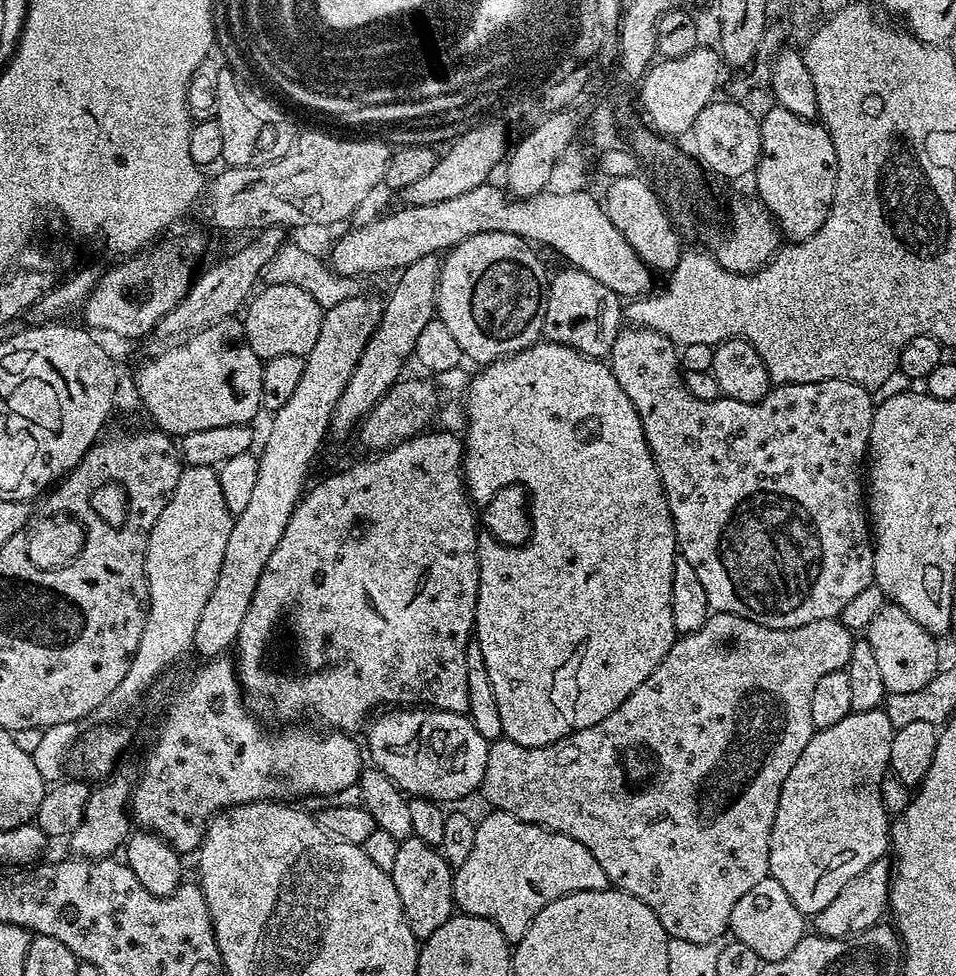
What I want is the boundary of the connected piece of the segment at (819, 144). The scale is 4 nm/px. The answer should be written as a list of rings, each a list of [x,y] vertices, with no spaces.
[[[772,106],[760,121],[760,161],[756,163],[754,181],[761,204],[776,221],[776,227],[788,242],[810,239],[826,222],[836,189],[836,155],[834,142],[824,125],[803,120],[798,114]]]

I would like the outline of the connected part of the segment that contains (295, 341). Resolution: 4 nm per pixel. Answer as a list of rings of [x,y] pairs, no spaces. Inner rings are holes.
[[[268,284],[262,288],[249,299],[242,312],[244,340],[250,350],[254,350],[261,362],[278,358],[278,354],[307,356],[310,350],[314,350],[314,342],[318,342],[318,330],[322,330],[325,309],[314,302],[314,298],[310,298],[302,286]]]

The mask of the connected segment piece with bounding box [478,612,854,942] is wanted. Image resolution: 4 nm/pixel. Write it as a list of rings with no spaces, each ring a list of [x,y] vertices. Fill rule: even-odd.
[[[712,612],[702,626],[702,630],[694,630],[694,634],[686,634],[677,638],[670,646],[666,658],[662,658],[662,662],[654,670],[654,674],[650,674],[650,678],[646,678],[646,682],[642,682],[642,686],[638,686],[638,690],[634,690],[634,694],[630,694],[630,698],[626,698],[626,702],[622,702],[622,706],[618,706],[618,710],[614,710],[614,714],[610,714],[602,722],[598,722],[586,730],[578,730],[550,746],[538,746],[537,748],[518,746],[518,742],[503,738],[491,741],[488,745],[485,774],[480,780],[479,795],[484,795],[485,802],[492,804],[488,806],[493,809],[509,812],[511,816],[518,817],[522,822],[537,824],[550,829],[552,832],[561,832],[578,842],[582,842],[582,846],[586,846],[586,850],[590,850],[590,854],[594,854],[594,858],[598,858],[598,866],[602,866],[602,870],[606,870],[609,885],[621,892],[630,894],[634,898],[638,898],[646,906],[650,906],[650,910],[654,910],[658,922],[662,922],[662,926],[668,931],[671,939],[685,940],[686,942],[714,942],[721,939],[729,931],[730,910],[734,910],[734,902],[738,902],[738,898],[742,898],[742,894],[747,894],[753,886],[758,886],[758,882],[769,879],[770,834],[774,826],[774,814],[778,814],[778,798],[782,794],[782,782],[786,782],[786,774],[790,774],[790,770],[794,770],[794,762],[798,762],[798,754],[802,754],[802,750],[806,750],[806,742],[812,737],[814,731],[812,719],[810,718],[810,697],[814,694],[814,686],[818,686],[818,681],[824,675],[842,672],[847,669],[853,643],[853,629],[840,623],[839,619],[806,622],[806,626],[794,626],[793,628],[771,628],[770,626],[762,626],[758,622],[750,622],[750,618],[742,618],[738,614]]]

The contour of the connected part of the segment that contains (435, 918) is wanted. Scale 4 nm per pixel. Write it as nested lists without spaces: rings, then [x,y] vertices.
[[[411,836],[399,841],[394,854],[394,866],[391,873],[394,886],[398,890],[398,899],[402,901],[402,910],[406,914],[406,922],[410,922],[410,930],[417,941],[422,942],[434,934],[454,914],[452,899],[452,878],[454,869],[444,860],[437,849],[432,848],[422,838]]]

